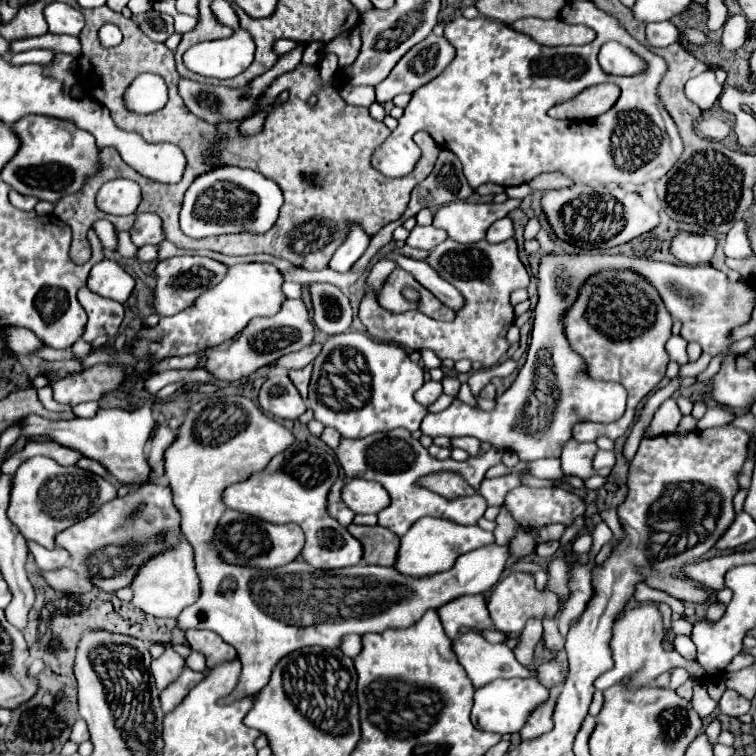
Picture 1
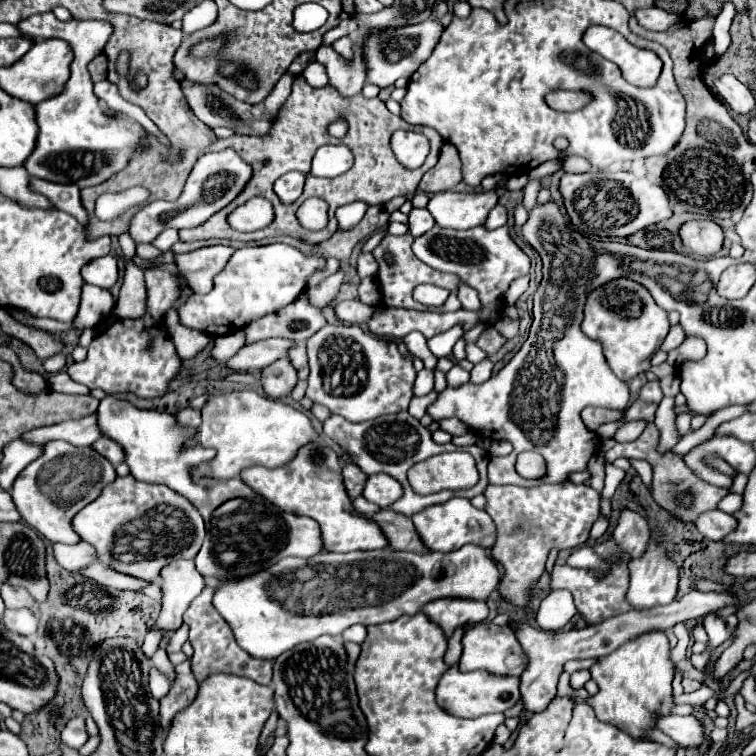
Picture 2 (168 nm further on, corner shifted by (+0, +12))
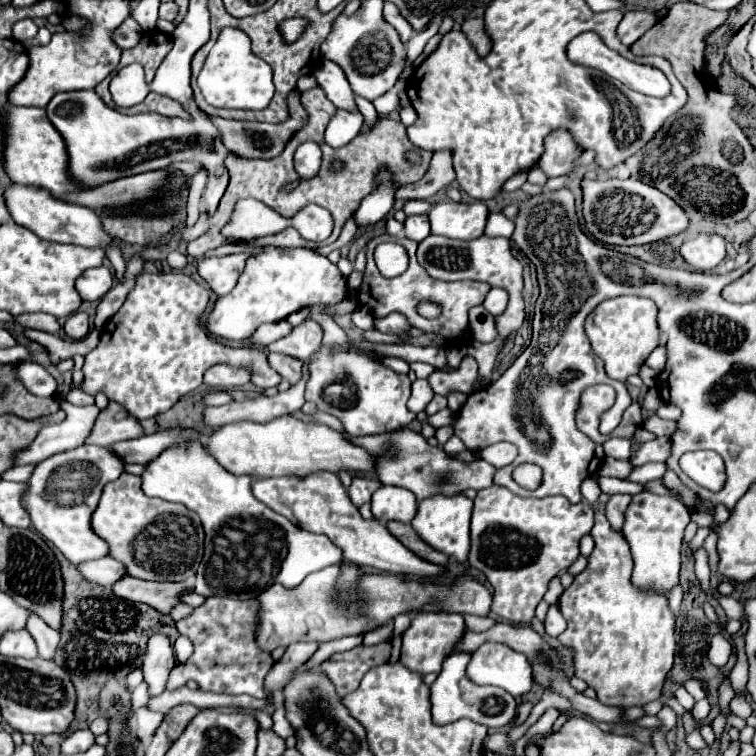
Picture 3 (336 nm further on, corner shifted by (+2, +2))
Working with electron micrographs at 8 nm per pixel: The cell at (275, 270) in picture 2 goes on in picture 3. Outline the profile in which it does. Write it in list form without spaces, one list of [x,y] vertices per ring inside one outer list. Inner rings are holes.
[[[267,248],[265,252],[251,256],[245,264],[245,270],[239,276],[237,286],[227,294],[217,298],[217,302],[211,308],[211,314],[205,322],[207,334],[213,338],[225,338],[225,340],[245,340],[249,338],[263,322],[279,322],[285,320],[289,314],[311,306],[313,302],[323,304],[337,304],[347,296],[347,282],[337,270],[335,264],[331,264],[325,256],[315,254],[313,250],[305,248]]]

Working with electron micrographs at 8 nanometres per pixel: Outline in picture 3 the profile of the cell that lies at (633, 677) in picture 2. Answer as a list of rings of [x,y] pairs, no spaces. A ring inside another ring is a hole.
[[[603,510],[595,512],[595,526],[591,534],[595,538],[595,548],[589,556],[589,564],[581,574],[575,576],[573,584],[565,588],[559,598],[559,610],[567,620],[567,630],[559,636],[559,640],[563,646],[569,646],[573,650],[575,676],[585,680],[587,686],[591,686],[597,692],[597,700],[601,704],[619,708],[645,706],[647,702],[653,702],[663,694],[667,674],[673,666],[677,648],[673,632],[675,618],[667,606],[665,596],[643,594],[635,586],[631,586],[631,548],[623,534],[611,530]]]

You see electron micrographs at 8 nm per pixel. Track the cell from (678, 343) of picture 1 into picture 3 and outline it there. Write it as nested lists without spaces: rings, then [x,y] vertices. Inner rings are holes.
[[[657,346],[653,352],[651,352],[651,356],[647,358],[647,364],[659,374],[659,372],[663,372],[663,368],[665,368],[665,362],[667,362],[667,346]]]

